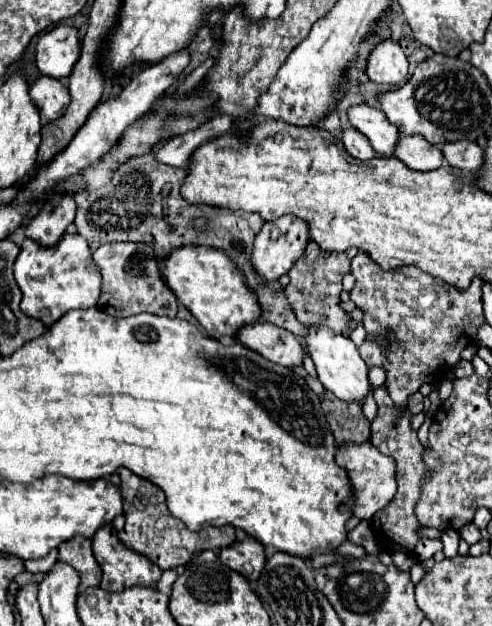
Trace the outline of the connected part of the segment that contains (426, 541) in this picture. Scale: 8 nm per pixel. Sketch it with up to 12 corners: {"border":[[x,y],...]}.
{"border":[[422,538],[414,554],[426,560],[443,549],[440,539]]}

